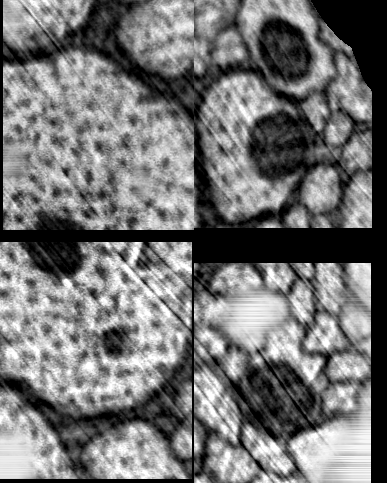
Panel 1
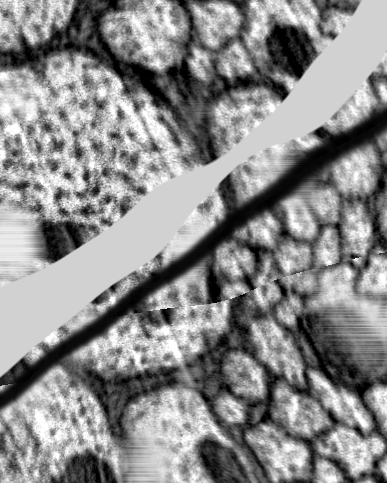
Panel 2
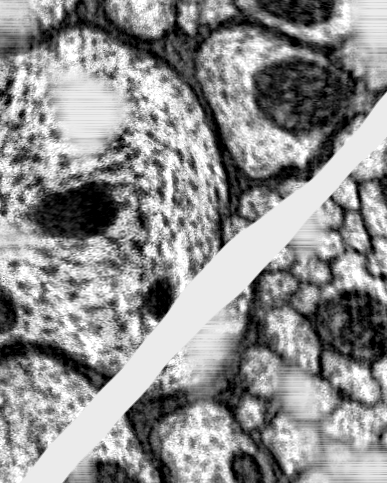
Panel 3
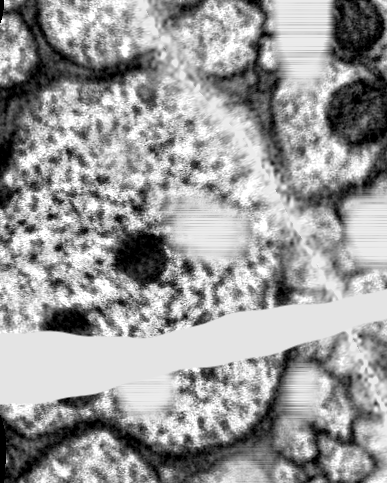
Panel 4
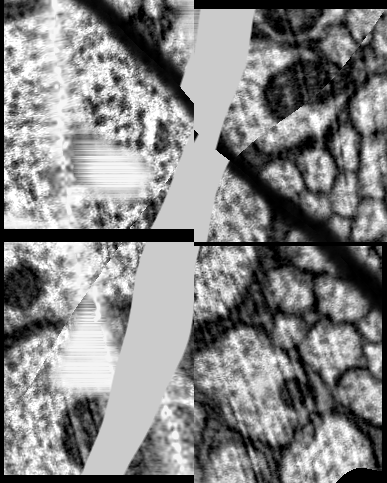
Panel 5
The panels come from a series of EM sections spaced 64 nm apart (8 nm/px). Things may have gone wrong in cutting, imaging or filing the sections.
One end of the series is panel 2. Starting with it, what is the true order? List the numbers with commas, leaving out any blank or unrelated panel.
2, 3, 1, 5, 4

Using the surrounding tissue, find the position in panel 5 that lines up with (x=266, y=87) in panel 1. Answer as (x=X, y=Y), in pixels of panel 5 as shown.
(x=274, y=46)

